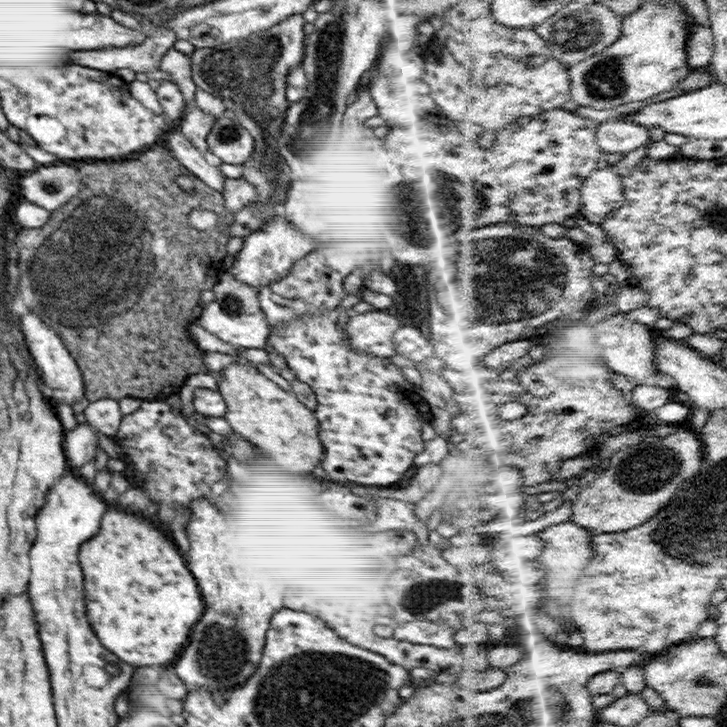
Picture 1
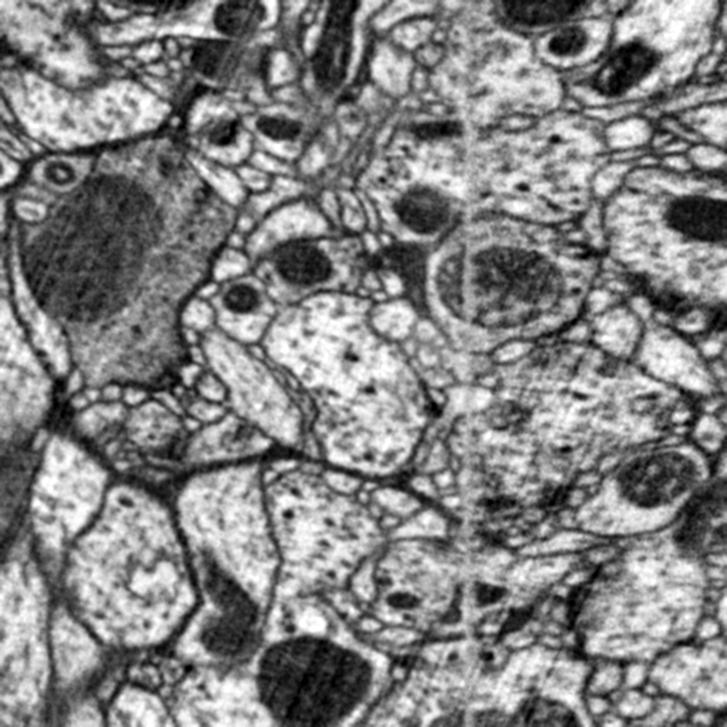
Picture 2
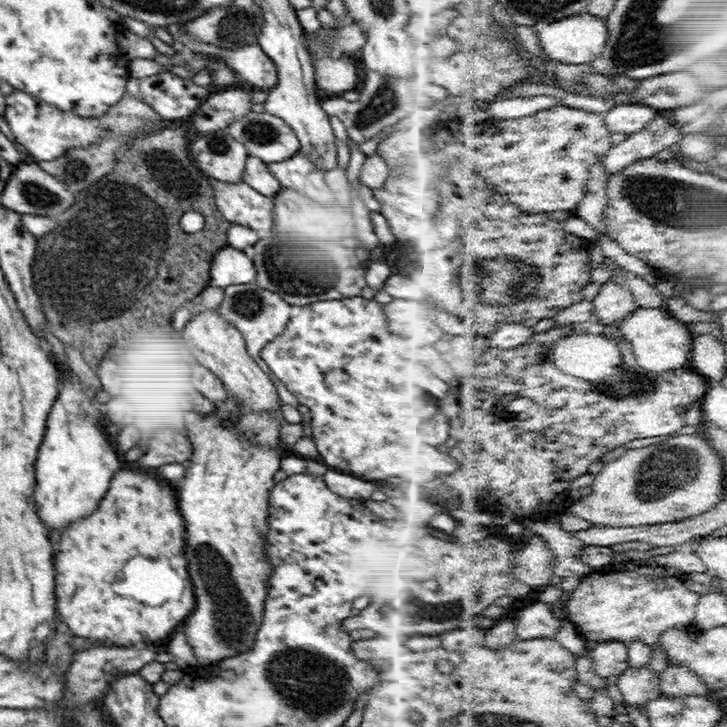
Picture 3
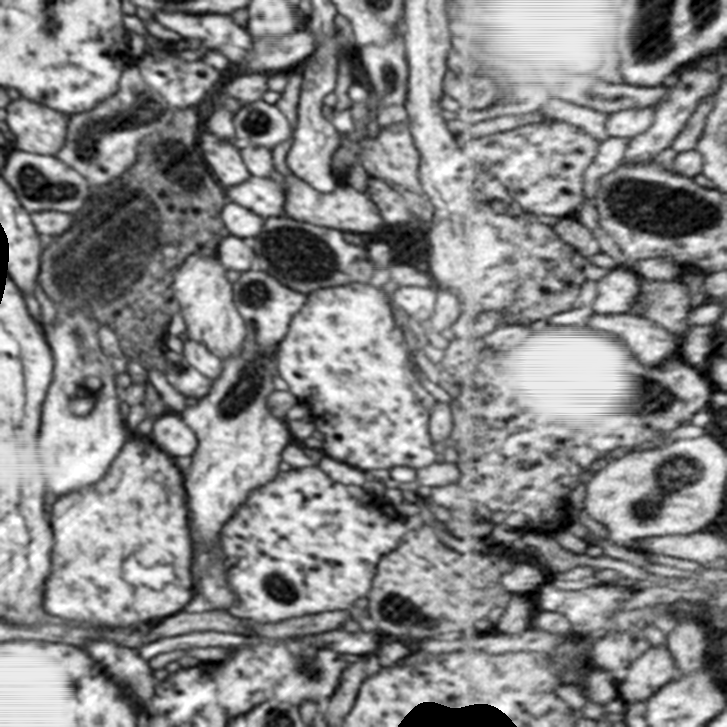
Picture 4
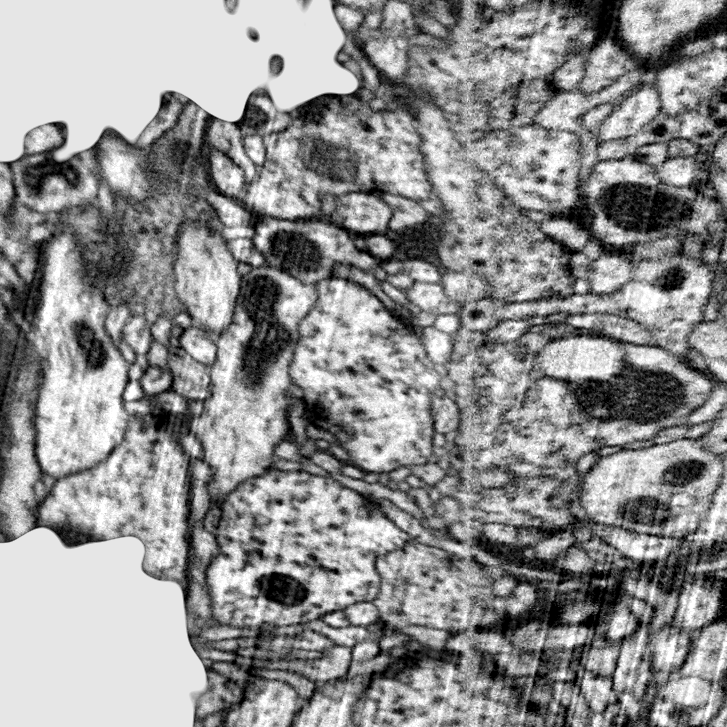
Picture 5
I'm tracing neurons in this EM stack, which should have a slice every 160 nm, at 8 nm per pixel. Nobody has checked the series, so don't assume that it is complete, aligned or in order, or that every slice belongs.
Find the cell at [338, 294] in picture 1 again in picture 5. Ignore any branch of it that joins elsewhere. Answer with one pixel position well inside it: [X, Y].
[308, 250]

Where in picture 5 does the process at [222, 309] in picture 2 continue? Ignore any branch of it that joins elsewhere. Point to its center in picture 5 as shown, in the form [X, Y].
[245, 418]

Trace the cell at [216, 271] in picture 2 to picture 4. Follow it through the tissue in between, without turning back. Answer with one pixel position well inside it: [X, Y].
[234, 253]

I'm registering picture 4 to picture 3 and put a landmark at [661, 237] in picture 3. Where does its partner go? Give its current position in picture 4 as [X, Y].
[661, 245]

